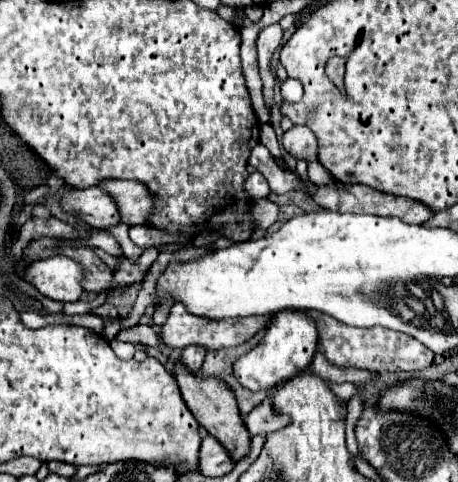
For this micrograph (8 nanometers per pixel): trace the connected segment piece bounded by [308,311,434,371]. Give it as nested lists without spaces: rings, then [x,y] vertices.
[[[308,311],[308,315],[316,319],[320,335],[320,351],[336,367],[358,367],[368,371],[422,371],[432,365],[434,359],[432,351],[424,343],[406,333],[398,333],[386,327],[368,327],[368,329],[350,327],[318,311]]]

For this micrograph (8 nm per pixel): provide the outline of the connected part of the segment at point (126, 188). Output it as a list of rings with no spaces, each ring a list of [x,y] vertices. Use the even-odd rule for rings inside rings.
[[[108,179],[102,181],[98,187],[106,189],[106,193],[114,197],[114,203],[118,205],[118,213],[122,213],[122,223],[144,225],[148,221],[148,215],[152,213],[154,197],[148,193],[148,189],[142,183]]]

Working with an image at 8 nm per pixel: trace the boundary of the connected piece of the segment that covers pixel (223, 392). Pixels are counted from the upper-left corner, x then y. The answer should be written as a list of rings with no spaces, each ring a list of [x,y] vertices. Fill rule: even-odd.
[[[176,363],[176,381],[178,387],[182,391],[182,397],[188,405],[188,409],[192,411],[192,415],[196,417],[196,421],[212,435],[216,437],[222,447],[226,447],[226,451],[230,453],[232,461],[238,463],[242,457],[246,457],[250,453],[250,433],[240,417],[238,405],[236,405],[236,397],[234,393],[220,381],[220,379],[204,379],[198,375],[192,375],[182,363]]]

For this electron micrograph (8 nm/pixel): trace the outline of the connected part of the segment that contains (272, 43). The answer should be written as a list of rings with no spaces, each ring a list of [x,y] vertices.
[[[270,25],[264,27],[258,33],[256,45],[258,45],[258,61],[260,61],[260,75],[264,81],[264,97],[266,103],[272,103],[272,87],[274,87],[274,75],[272,75],[272,55],[278,49],[280,41],[282,41],[284,31],[280,29],[280,25]]]

